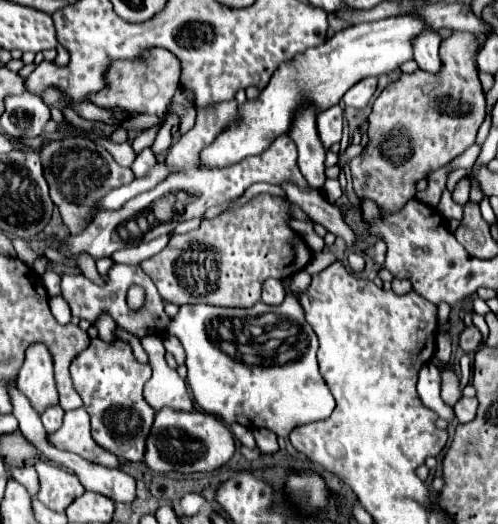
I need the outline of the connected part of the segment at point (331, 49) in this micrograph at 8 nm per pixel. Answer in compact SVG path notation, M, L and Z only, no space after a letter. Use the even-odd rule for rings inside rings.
M393 16L379 22L349 26L325 40L317 48L307 48L293 60L283 62L271 76L271 82L255 100L245 100L239 106L237 122L231 122L207 148L199 152L201 168L231 166L247 156L265 152L273 140L291 130L297 112L311 104L315 112L323 112L343 98L343 94L363 78L381 76L397 70L407 60L413 60L413 38L423 30L431 30L419 16Z

